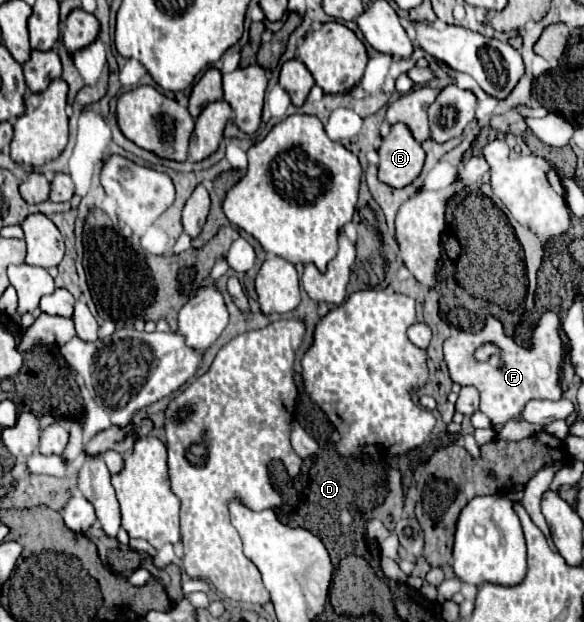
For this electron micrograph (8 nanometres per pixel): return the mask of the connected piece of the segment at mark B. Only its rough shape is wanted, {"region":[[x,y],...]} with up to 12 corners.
{"region":[[404,123],[378,149],[378,179],[406,187],[424,165],[424,149]]}

